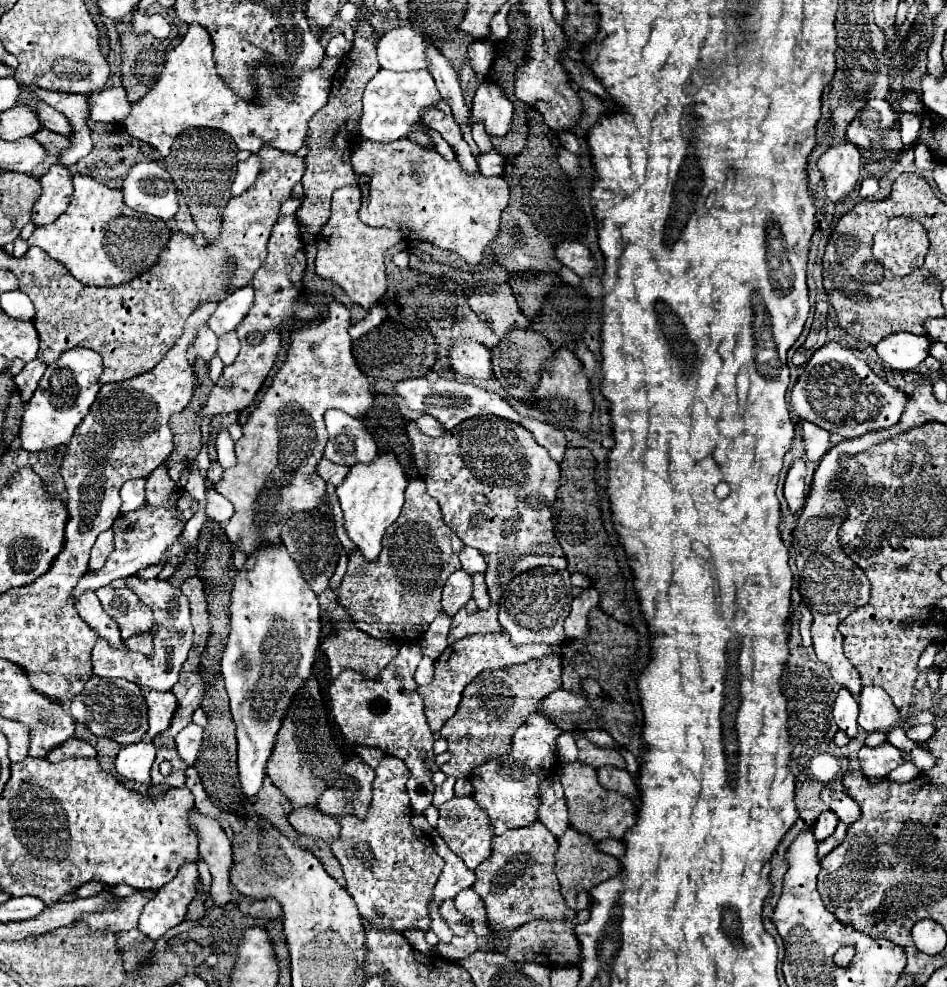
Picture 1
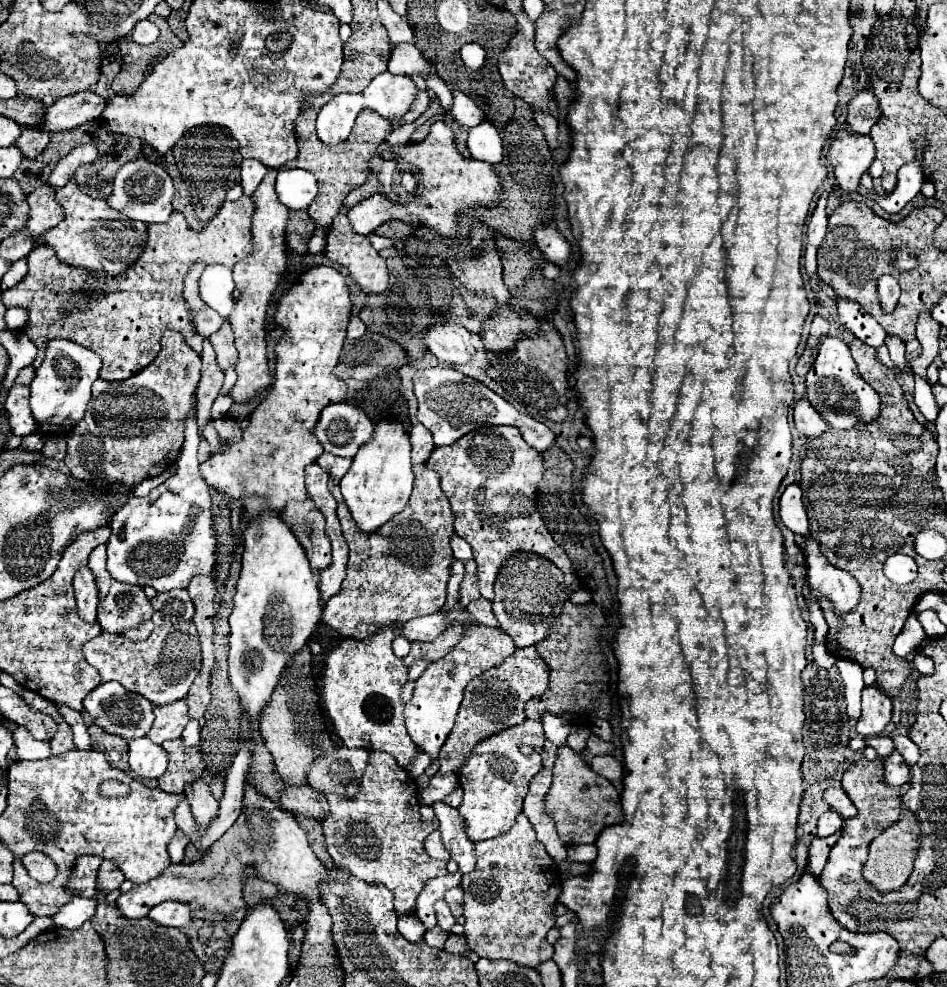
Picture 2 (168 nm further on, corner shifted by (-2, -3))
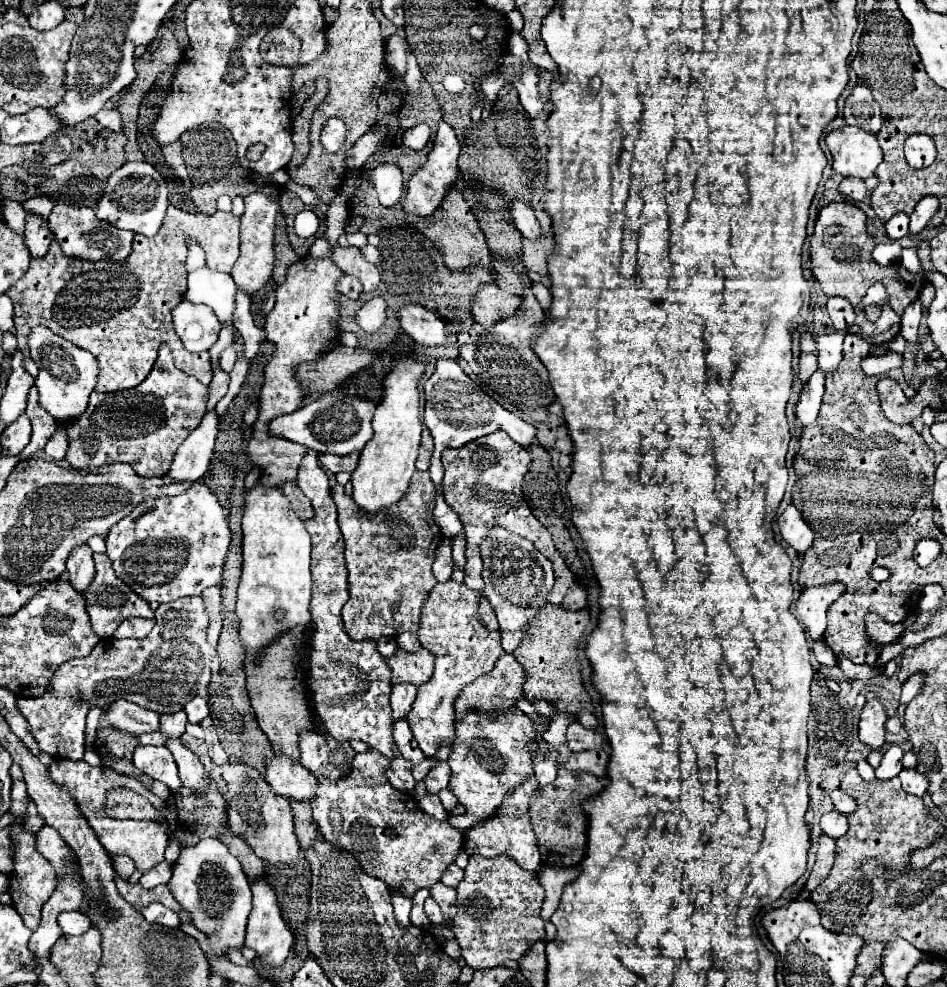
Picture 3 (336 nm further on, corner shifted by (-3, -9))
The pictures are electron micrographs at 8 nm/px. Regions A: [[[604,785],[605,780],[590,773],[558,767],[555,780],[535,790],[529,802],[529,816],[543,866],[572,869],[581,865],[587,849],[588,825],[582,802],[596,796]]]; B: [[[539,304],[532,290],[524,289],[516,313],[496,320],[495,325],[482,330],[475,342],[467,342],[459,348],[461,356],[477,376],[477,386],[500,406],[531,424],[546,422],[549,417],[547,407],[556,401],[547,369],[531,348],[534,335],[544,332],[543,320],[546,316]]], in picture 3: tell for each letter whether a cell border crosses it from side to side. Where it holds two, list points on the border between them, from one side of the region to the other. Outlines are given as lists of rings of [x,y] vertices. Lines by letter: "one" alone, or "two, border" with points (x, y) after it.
A: one
B: one

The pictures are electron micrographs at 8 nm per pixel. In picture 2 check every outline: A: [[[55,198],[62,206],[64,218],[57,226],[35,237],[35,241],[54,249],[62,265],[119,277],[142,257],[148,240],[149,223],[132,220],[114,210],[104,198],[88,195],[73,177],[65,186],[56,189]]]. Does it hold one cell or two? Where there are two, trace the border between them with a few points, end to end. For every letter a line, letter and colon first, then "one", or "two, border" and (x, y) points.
A: one

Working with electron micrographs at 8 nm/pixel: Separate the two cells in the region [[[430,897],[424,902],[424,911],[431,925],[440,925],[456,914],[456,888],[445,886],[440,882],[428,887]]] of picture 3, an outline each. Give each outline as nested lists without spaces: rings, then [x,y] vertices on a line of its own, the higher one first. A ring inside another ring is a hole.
[[[437,882],[427,889],[429,889],[430,898],[435,900],[445,919],[452,919],[453,915],[456,914],[456,888],[447,887],[445,884]]]
[[[427,897],[424,902],[424,911],[431,922],[431,925],[440,925],[440,923],[445,922],[444,914],[441,913],[441,909],[438,908],[437,903],[433,898]]]

